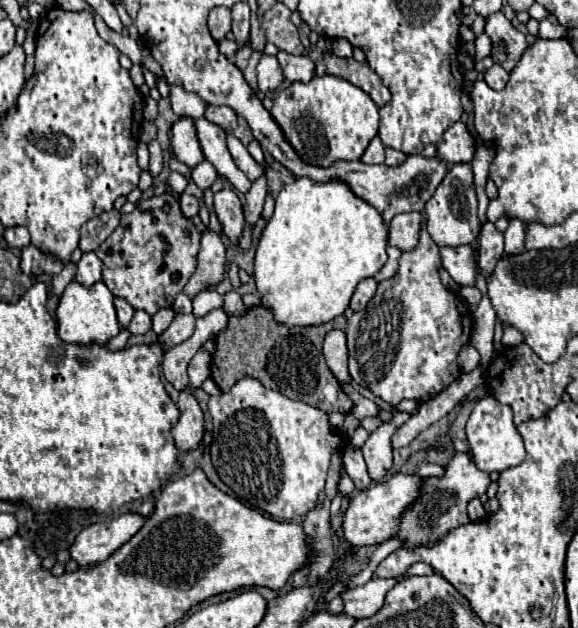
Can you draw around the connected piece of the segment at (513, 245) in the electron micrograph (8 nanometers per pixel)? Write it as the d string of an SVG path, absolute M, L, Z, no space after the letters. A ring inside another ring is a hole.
M514 218L508 226L508 230L504 232L504 238L506 238L506 256L514 256L514 254L522 254L524 252L524 224Z

